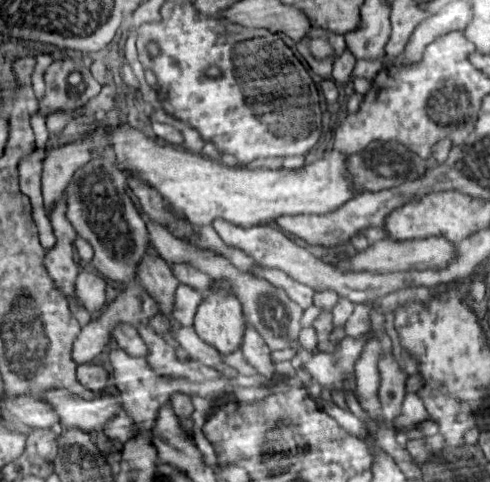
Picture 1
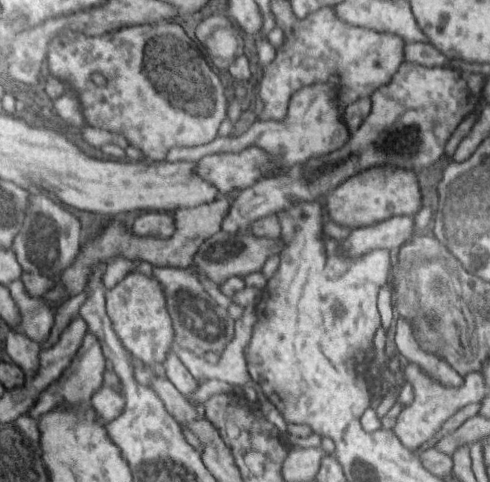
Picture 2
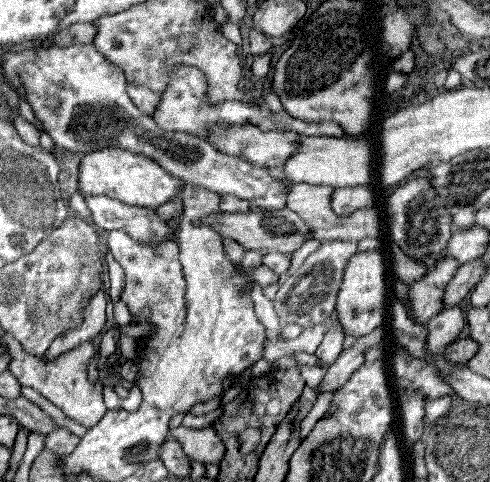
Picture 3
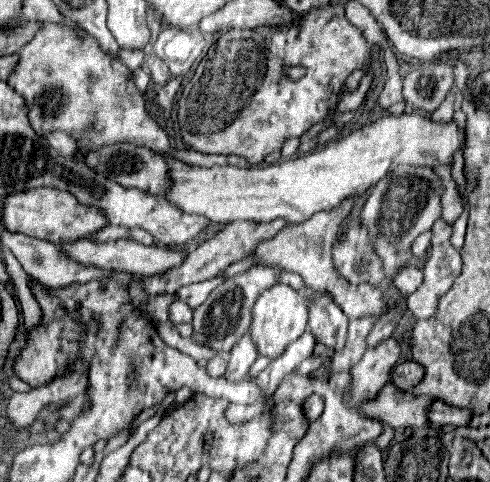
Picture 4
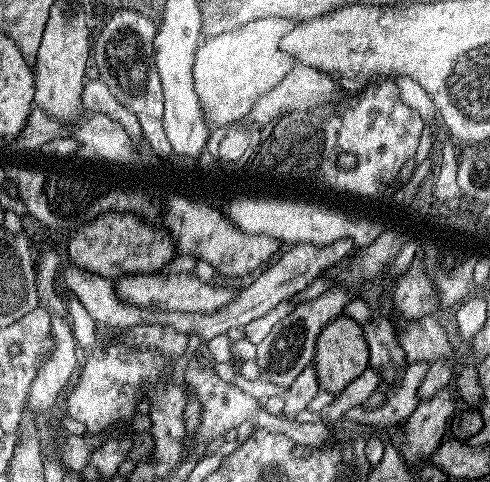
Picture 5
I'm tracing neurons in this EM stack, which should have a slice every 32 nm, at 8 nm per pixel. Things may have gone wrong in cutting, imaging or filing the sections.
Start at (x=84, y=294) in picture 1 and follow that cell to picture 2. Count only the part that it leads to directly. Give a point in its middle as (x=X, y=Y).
(x=1, y=266)

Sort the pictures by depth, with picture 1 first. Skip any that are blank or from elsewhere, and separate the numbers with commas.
1, 5, 4, 3, 2

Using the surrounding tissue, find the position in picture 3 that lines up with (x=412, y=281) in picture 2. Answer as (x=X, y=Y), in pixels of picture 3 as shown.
(x=88, y=262)

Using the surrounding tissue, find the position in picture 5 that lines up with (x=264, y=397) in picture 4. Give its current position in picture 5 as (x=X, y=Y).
(x=324, y=438)

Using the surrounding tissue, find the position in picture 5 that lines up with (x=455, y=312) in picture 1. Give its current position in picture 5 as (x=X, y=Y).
(x=105, y=351)

